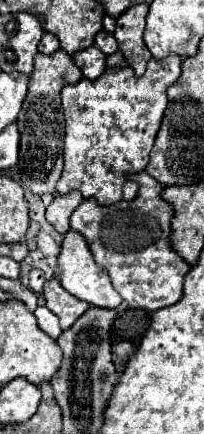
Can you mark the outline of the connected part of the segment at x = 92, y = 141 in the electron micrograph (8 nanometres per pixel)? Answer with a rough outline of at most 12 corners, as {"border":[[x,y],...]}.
{"border":[[181,58],[61,90],[55,194],[137,196]]}

